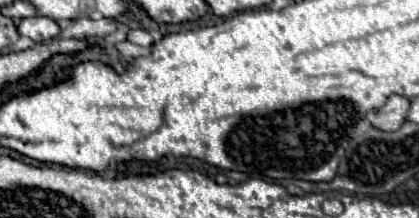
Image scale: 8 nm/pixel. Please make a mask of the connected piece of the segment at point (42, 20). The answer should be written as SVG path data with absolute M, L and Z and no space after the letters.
M30 16L30 18L20 20L18 32L22 36L28 36L28 38L36 40L36 42L42 42L42 40L50 40L50 38L60 36L60 26L52 18Z

